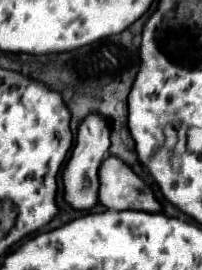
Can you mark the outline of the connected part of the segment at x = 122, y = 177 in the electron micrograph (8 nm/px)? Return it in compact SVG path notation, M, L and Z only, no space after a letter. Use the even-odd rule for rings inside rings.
M108 154L100 164L98 200L110 210L160 212L152 188L112 154Z

